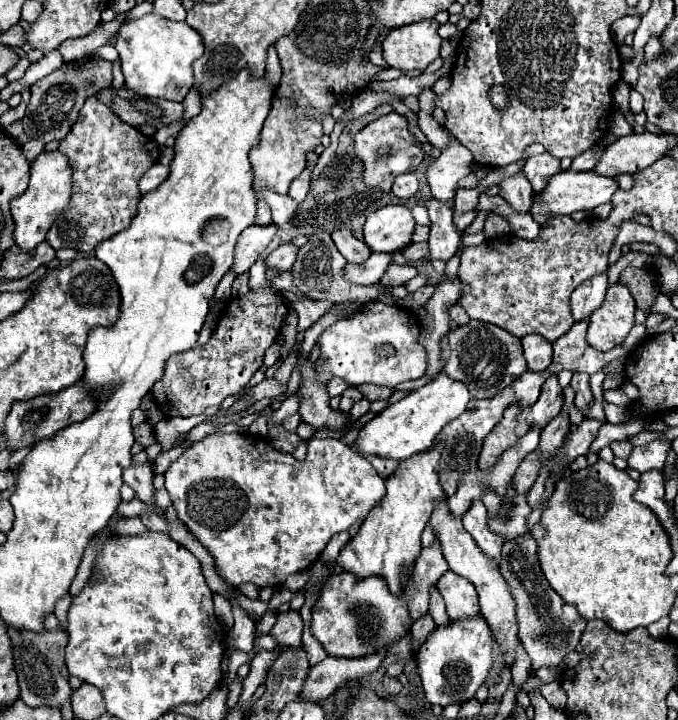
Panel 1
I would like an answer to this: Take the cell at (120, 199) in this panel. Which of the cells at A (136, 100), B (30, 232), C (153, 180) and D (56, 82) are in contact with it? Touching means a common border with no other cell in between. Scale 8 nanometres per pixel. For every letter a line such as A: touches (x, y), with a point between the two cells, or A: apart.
A: touches (113, 112)
B: touches (70, 191)
C: touches (141, 177)
D: touches (78, 116)

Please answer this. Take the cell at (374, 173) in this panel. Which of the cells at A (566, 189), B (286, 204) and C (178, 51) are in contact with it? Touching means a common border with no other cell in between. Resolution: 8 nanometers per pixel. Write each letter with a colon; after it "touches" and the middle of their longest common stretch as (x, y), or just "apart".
A: apart
B: apart
C: apart

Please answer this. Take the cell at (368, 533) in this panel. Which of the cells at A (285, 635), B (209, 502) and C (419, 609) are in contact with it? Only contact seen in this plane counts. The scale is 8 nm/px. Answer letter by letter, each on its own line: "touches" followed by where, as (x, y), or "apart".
A: apart
B: touches (376, 503)
C: touches (411, 570)

